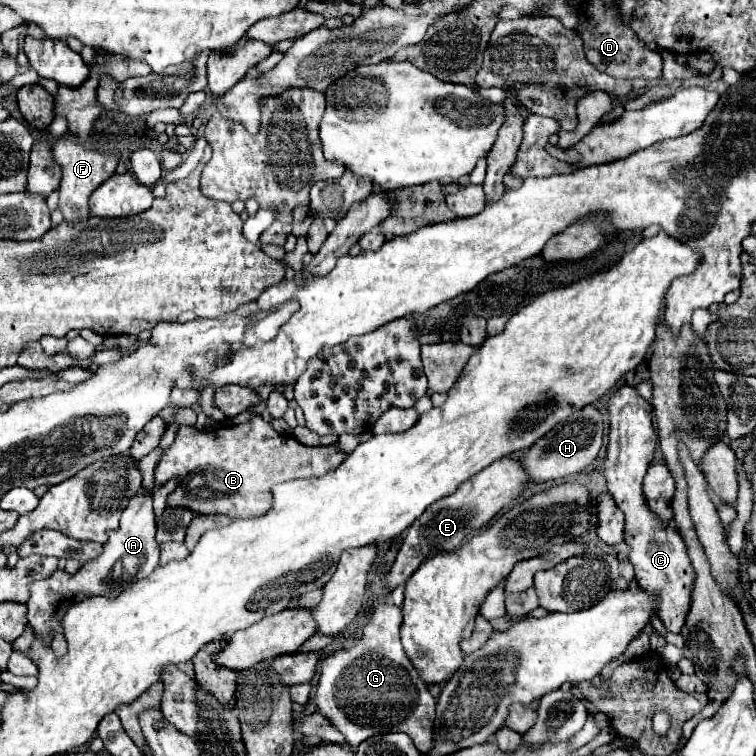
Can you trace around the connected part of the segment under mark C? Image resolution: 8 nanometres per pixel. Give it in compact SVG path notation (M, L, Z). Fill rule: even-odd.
M620 387L608 403L610 433L608 451L604 459L606 487L620 511L626 517L626 543L630 547L630 563L636 571L636 581L660 597L658 617L666 631L680 633L690 611L690 591L694 587L694 569L686 555L686 545L672 525L662 523L648 507L642 495L642 481L648 463L654 459L656 431L652 427L652 405L644 401L634 387Z

